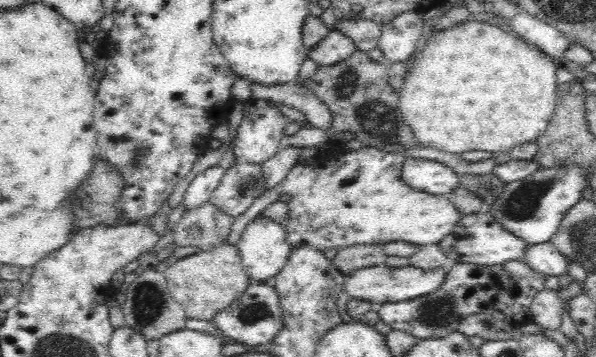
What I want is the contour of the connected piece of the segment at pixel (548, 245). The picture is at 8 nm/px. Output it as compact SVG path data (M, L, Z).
M550 242L526 245L522 261L546 276L559 276L566 272L568 258Z

